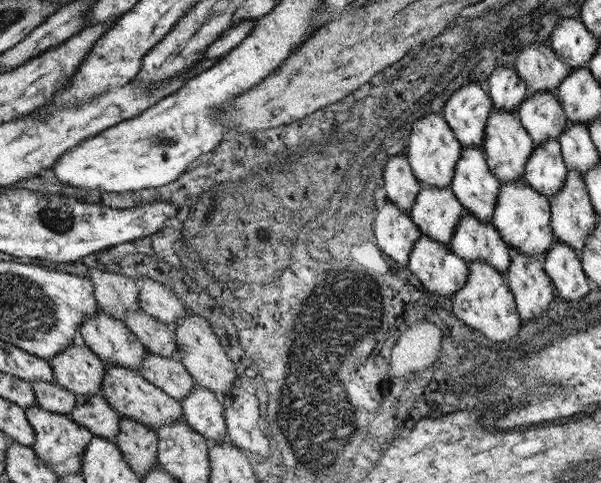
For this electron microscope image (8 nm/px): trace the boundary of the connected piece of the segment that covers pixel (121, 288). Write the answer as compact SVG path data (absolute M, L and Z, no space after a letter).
M88 270L86 278L92 282L92 296L102 308L102 314L124 322L128 312L136 312L138 288L124 274L114 274L110 270Z

